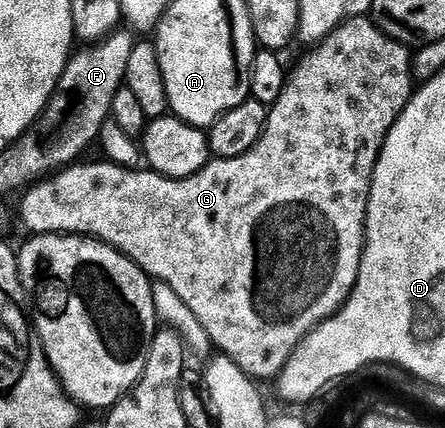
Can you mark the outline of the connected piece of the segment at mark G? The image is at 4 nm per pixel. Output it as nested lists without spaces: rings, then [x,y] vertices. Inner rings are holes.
[[[365,16],[345,21],[311,49],[314,49],[311,53],[303,55],[298,69],[289,70],[280,99],[276,99],[276,103],[269,106],[266,114],[266,130],[250,153],[227,161],[211,160],[201,173],[193,173],[191,177],[181,179],[164,177],[161,173],[153,171],[138,173],[142,171],[137,168],[124,169],[113,163],[101,163],[102,165],[76,163],[65,168],[54,182],[46,179],[35,184],[35,189],[28,190],[26,198],[22,201],[22,213],[26,216],[26,223],[33,234],[85,235],[90,239],[105,241],[114,249],[119,249],[125,257],[135,261],[145,271],[147,277],[172,287],[172,291],[176,291],[176,295],[184,299],[188,311],[192,311],[192,315],[200,319],[200,327],[204,327],[204,331],[210,336],[211,346],[215,350],[219,349],[217,351],[219,354],[235,361],[251,379],[259,379],[258,377],[272,379],[281,373],[286,361],[293,355],[294,348],[306,339],[307,333],[329,321],[353,293],[362,262],[362,247],[366,244],[366,212],[376,163],[380,159],[382,148],[392,127],[398,122],[400,115],[408,107],[410,98],[416,92],[411,50],[401,41],[392,39],[383,29],[378,28],[373,20]]]

